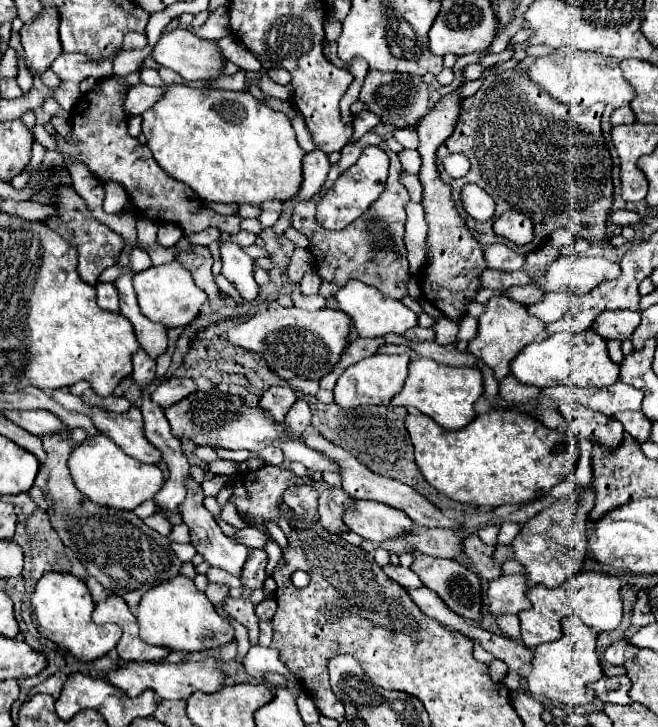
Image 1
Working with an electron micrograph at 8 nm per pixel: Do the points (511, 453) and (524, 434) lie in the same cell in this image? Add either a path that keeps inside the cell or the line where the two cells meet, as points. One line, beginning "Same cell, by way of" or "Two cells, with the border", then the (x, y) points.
Same cell, by way of (518, 443)

